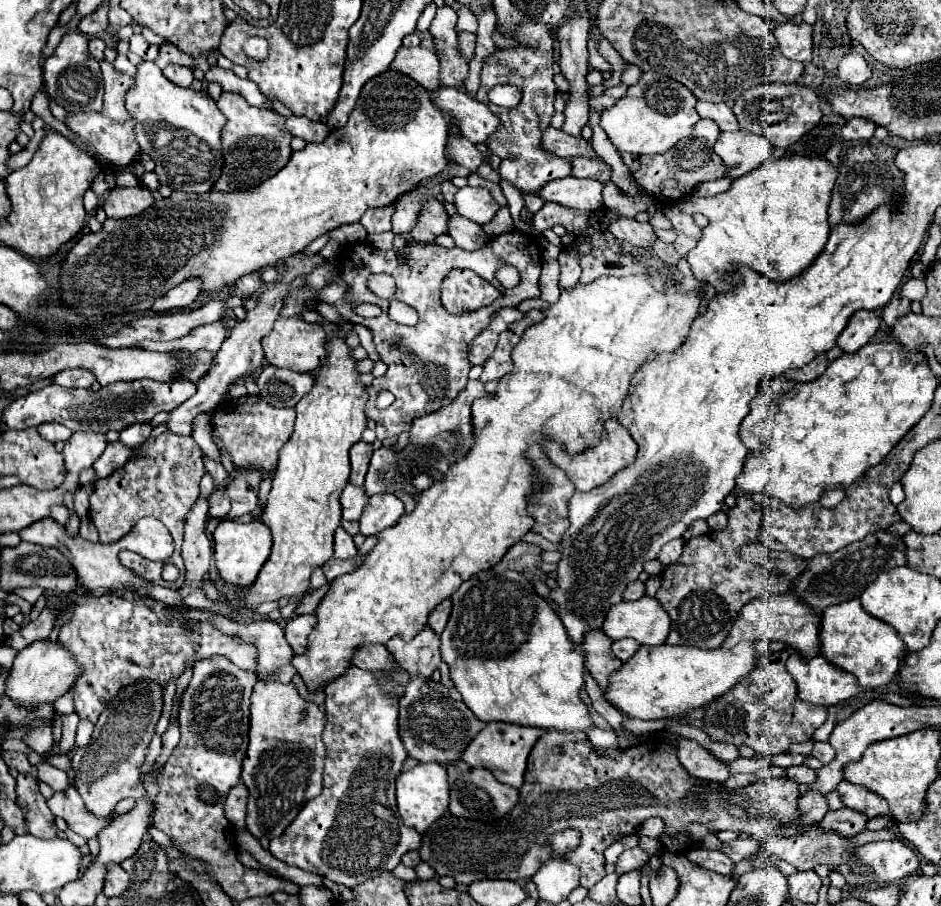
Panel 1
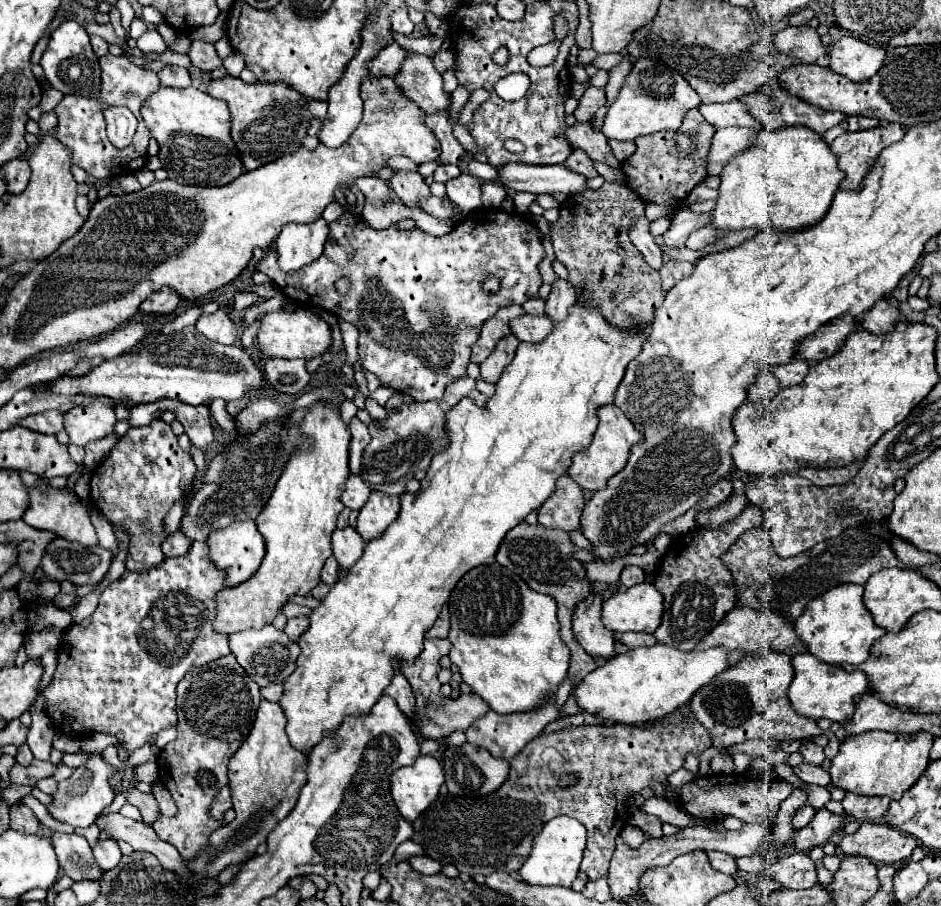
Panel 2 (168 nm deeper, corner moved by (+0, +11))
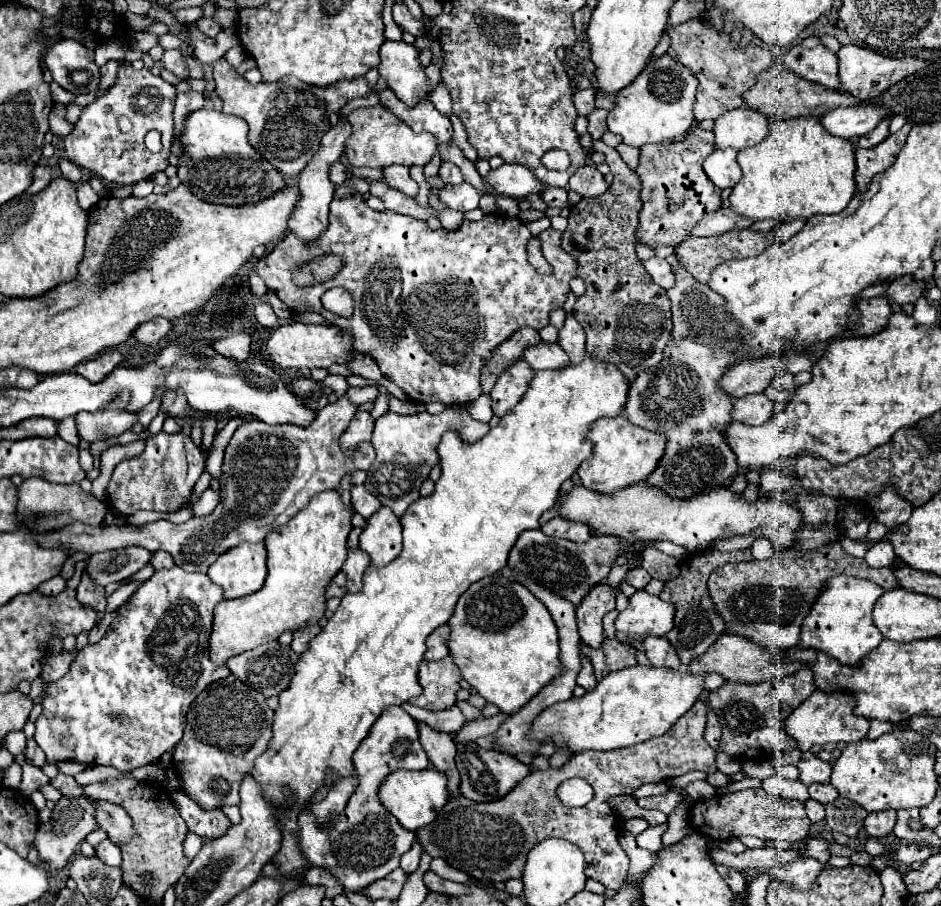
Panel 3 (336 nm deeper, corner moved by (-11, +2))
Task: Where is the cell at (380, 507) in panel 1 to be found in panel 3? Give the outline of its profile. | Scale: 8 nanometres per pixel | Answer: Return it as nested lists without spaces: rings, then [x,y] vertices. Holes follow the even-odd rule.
[[[379,508],[359,536],[359,548],[369,554],[371,566],[379,568],[401,552],[401,522],[389,508]]]

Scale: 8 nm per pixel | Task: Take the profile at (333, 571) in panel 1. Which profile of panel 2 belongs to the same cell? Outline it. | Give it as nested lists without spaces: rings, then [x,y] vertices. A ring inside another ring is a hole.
[[[328,557],[324,569],[322,569],[322,581],[328,585],[334,585],[338,579],[338,561],[334,557]]]

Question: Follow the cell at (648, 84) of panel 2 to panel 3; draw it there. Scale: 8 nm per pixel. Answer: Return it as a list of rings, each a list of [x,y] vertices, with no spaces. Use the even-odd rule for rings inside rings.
[[[669,54],[661,58],[651,58],[645,70],[617,94],[615,106],[609,110],[607,126],[613,134],[621,134],[623,142],[629,146],[659,144],[661,140],[673,140],[675,136],[687,132],[693,118],[693,104],[697,92],[697,78]]]

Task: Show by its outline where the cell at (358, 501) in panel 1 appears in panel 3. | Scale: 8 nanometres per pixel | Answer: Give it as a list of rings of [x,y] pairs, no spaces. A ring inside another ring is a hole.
[[[353,486],[353,488],[351,488],[351,508],[353,508],[357,514],[361,514],[363,518],[369,518],[369,516],[373,516],[373,514],[381,508],[381,504],[379,504],[379,500],[377,500],[373,494],[369,494],[363,486]]]

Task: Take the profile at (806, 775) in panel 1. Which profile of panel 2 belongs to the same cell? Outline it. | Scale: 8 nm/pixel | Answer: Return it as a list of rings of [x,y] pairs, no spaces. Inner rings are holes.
[[[800,763],[796,767],[792,767],[792,771],[796,773],[798,779],[802,779],[804,783],[814,783],[814,785],[828,785],[830,777],[828,771],[824,771],[820,765],[808,765],[808,763]]]

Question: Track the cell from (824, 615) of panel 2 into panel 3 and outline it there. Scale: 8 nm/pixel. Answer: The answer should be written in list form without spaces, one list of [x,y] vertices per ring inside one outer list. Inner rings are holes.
[[[845,574],[831,578],[831,582],[827,582],[823,588],[823,596],[815,600],[815,606],[811,606],[811,612],[803,620],[801,644],[805,648],[827,652],[841,664],[859,666],[859,658],[869,654],[869,650],[875,650],[883,640],[877,626],[873,626],[873,606],[885,590],[881,586],[875,586],[875,582]]]

